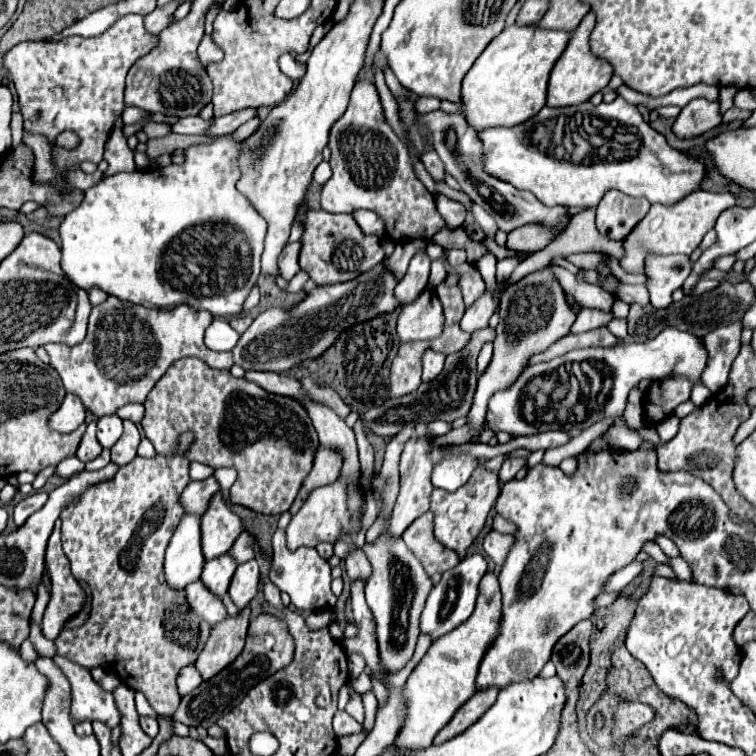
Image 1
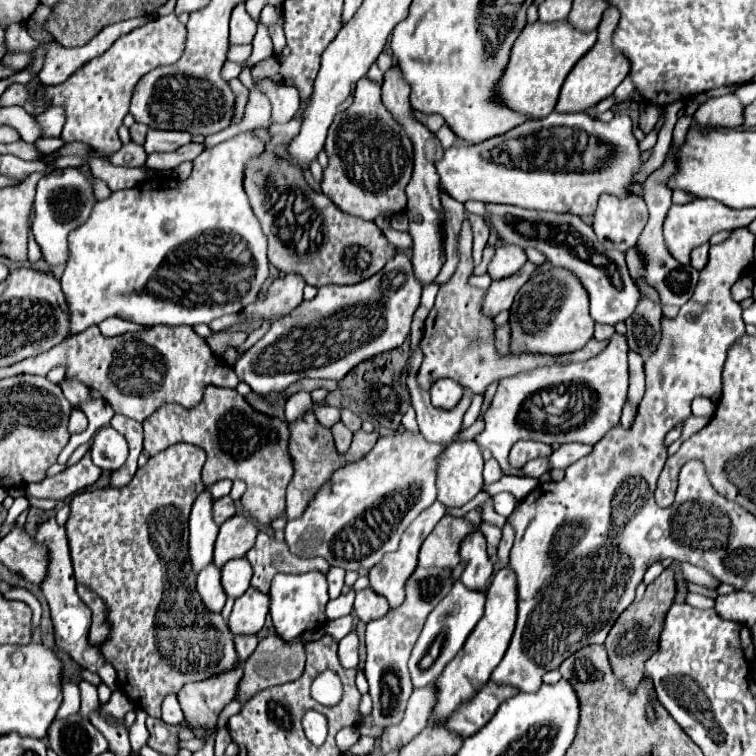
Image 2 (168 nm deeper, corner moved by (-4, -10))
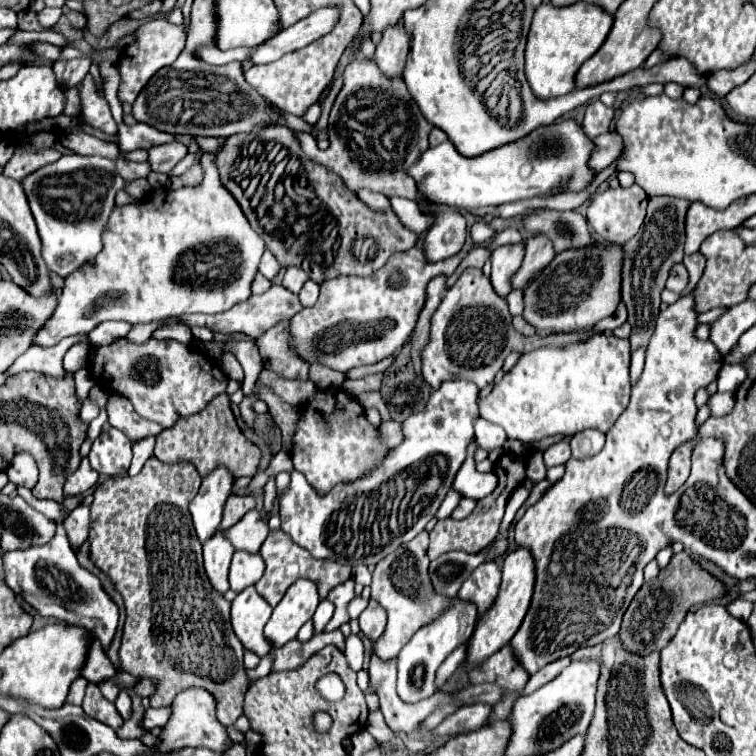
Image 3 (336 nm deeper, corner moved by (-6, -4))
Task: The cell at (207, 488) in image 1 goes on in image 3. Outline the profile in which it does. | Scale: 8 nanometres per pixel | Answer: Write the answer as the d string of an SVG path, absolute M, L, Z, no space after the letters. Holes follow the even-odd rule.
M231 496L229 502L225 504L225 514L221 522L221 530L231 528L235 522L239 522L249 510L255 508L255 498L253 496Z

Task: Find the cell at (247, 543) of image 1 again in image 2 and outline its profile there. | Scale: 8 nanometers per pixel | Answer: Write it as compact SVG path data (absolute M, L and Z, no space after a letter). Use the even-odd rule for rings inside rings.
M265 532L257 534L255 546L245 556L249 564L253 566L253 578L251 586L269 592L271 580L277 572L291 572L291 574L303 574L307 570L319 568L327 574L327 560L323 558L295 558L291 556L285 542L277 542L275 538L267 536Z

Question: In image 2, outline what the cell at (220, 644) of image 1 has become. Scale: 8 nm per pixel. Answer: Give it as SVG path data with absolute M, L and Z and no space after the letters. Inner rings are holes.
M243 662L207 680L185 684L179 690L177 698L185 712L185 720L195 728L199 738L207 738L213 732L217 726L217 716L233 700L235 684L239 684L241 676Z

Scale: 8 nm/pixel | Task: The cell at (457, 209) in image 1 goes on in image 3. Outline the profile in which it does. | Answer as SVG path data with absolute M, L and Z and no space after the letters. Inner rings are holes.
M465 270L463 276L457 280L457 284L445 294L439 308L435 310L431 318L431 330L429 330L429 342L421 350L421 374L423 380L437 390L445 380L465 378L475 382L479 388L485 388L489 382L493 382L495 374L501 370L503 360L511 352L531 352L535 348L553 344L553 346L565 346L565 344L577 344L587 334L593 334L595 330L589 330L585 334L559 334L549 338L539 336L523 336L519 334L511 324L511 314L507 310L505 298L497 296L489 278L481 270Z

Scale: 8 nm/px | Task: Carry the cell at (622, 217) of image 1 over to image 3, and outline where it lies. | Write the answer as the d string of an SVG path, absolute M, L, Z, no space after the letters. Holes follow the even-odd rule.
M633 184L631 188L605 188L603 192L599 192L591 198L591 204L587 208L587 222L599 238L611 240L611 242L623 246L641 228L641 224L645 220L647 200L649 198L645 194L645 190L641 190L637 184Z

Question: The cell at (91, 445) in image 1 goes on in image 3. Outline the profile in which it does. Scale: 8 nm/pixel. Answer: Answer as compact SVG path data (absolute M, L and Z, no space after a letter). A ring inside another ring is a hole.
M83 458L81 460L81 466L77 468L77 472L73 472L67 478L65 486L63 486L65 498L69 498L69 496L81 496L83 492L91 490L97 484L97 478L99 478L99 474L89 466L89 460Z

